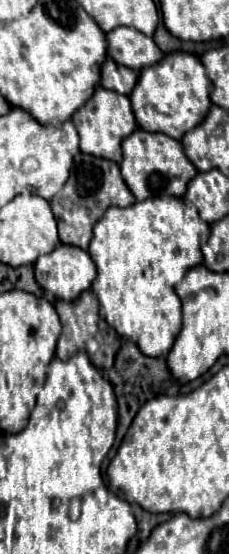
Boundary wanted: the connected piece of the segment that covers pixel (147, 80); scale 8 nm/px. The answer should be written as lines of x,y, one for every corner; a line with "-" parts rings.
173,52
167,54
161,62
143,68
139,72
137,84
129,100
139,128
145,128
147,132
161,132
169,138
181,140
185,132
197,128
197,124
201,124
201,120
207,116
211,108
211,100
209,100
211,90
213,84
201,60
193,54

